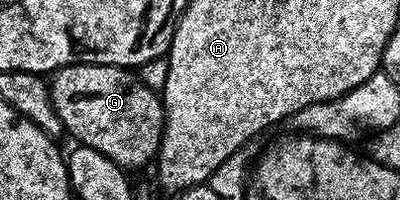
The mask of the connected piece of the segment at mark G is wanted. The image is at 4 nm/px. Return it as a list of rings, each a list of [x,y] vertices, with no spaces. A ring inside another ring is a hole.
[[[72,63],[62,67],[50,79],[52,104],[58,113],[65,132],[76,138],[77,144],[98,149],[119,167],[144,167],[153,162],[160,149],[160,138],[164,132],[164,104],[161,96],[152,91],[131,70],[123,67],[107,67],[97,63]]]

